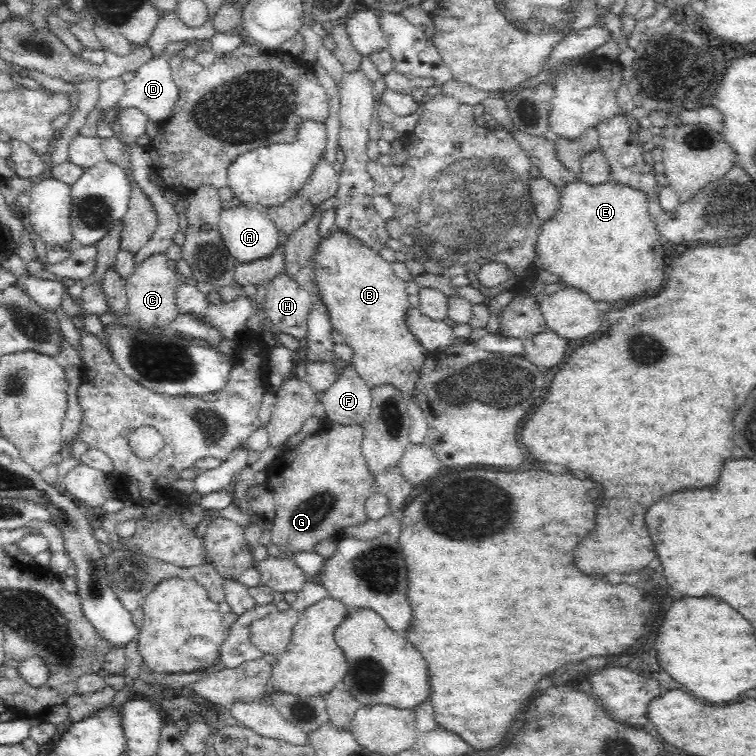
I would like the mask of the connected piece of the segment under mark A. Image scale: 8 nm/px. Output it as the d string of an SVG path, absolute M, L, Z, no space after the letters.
M239 206L232 210L223 210L219 226L227 250L239 264L249 264L270 258L278 252L283 243L276 226L264 212L260 212L258 209L246 209Z

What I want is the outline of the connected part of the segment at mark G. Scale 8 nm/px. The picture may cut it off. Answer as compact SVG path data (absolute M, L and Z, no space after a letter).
M337 424L323 426L323 431L310 435L297 444L294 450L284 451L272 461L264 473L264 481L274 492L275 517L271 524L272 546L278 550L280 560L294 561L295 555L317 552L317 546L324 540L335 538L340 528L363 524L364 505L375 494L375 480L369 475L363 456L361 440L363 427L342 427Z

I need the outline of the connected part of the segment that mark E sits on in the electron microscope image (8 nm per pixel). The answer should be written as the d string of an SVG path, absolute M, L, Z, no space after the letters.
M580 180L568 184L568 186L565 186L560 192L558 212L556 212L551 220L543 224L537 236L535 251L537 252L539 266L541 266L543 270L548 270L550 274L556 274L566 286L585 292L594 302L624 302L624 300L636 300L636 298L642 298L642 296L646 298L648 294L654 294L654 290L660 290L660 288L664 286L666 280L664 280L664 248L662 248L662 244L665 244L665 242L660 239L661 234L657 231L657 228L652 222L649 211L649 201L642 192L611 181L600 184L600 186L589 186Z

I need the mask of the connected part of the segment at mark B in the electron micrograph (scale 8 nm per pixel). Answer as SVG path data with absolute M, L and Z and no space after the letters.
M331 233L322 239L310 263L316 274L316 284L322 291L324 303L328 305L332 326L344 337L345 344L352 349L352 358L348 361L351 369L371 391L374 388L389 386L397 390L407 402L415 400L420 372L430 352L422 346L406 324L406 314L411 308L409 294L406 292L406 281L396 277L392 271L393 264L389 264L379 254L340 233Z

